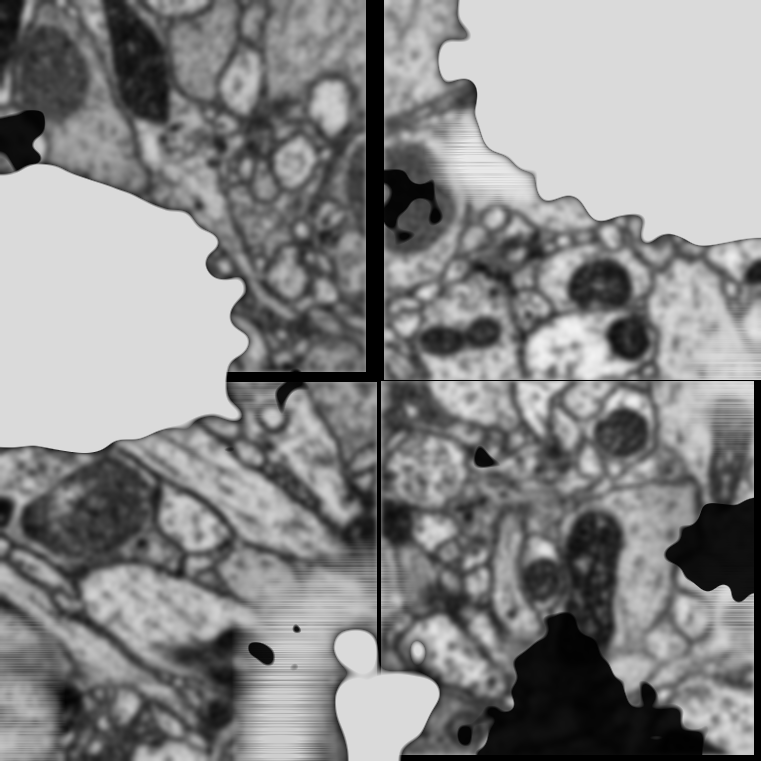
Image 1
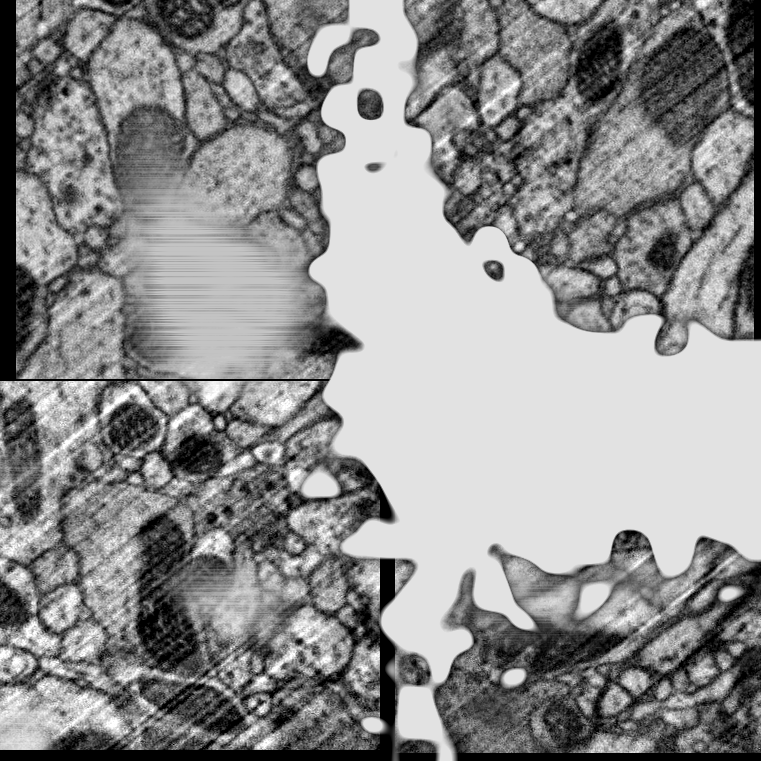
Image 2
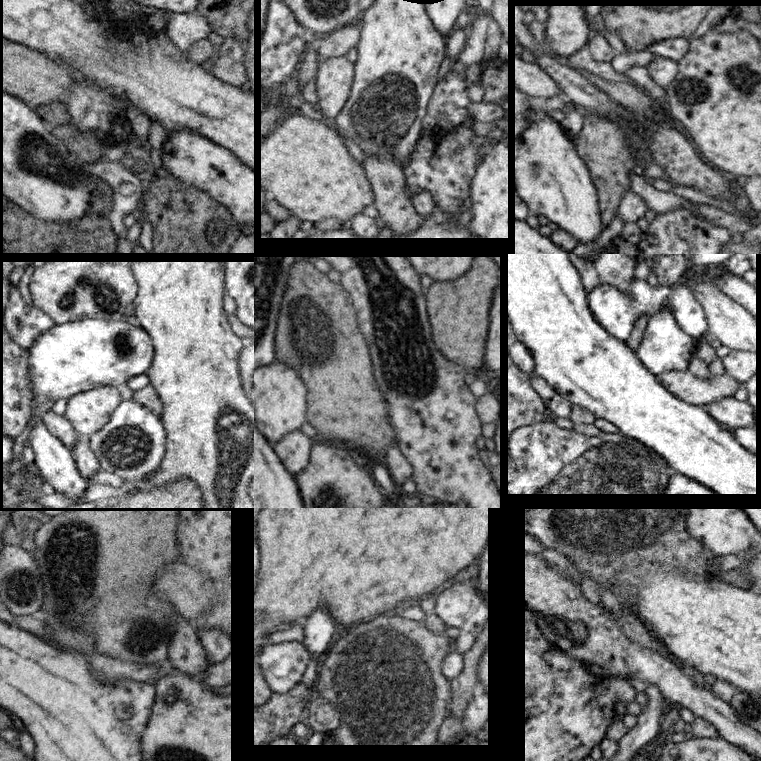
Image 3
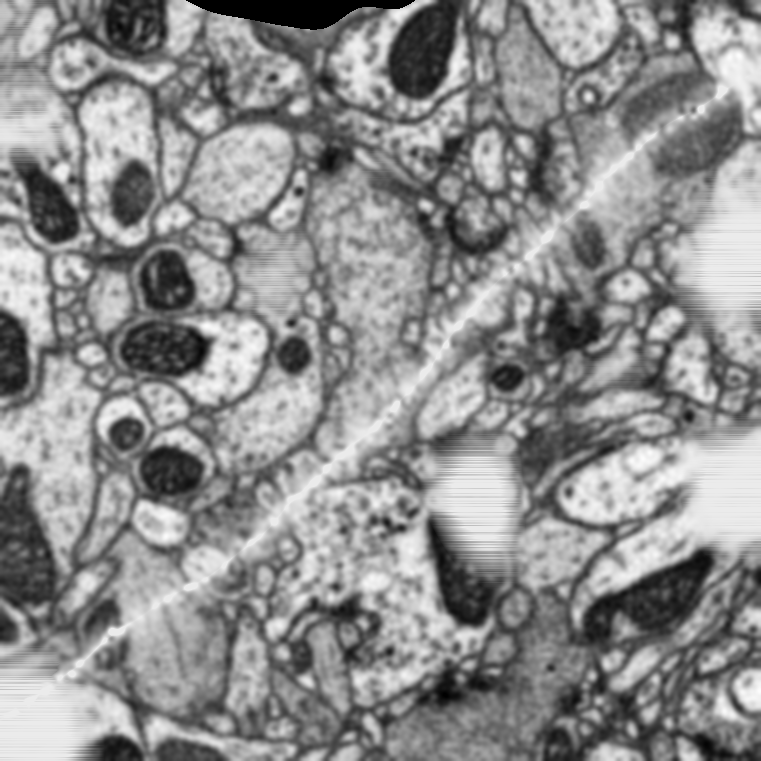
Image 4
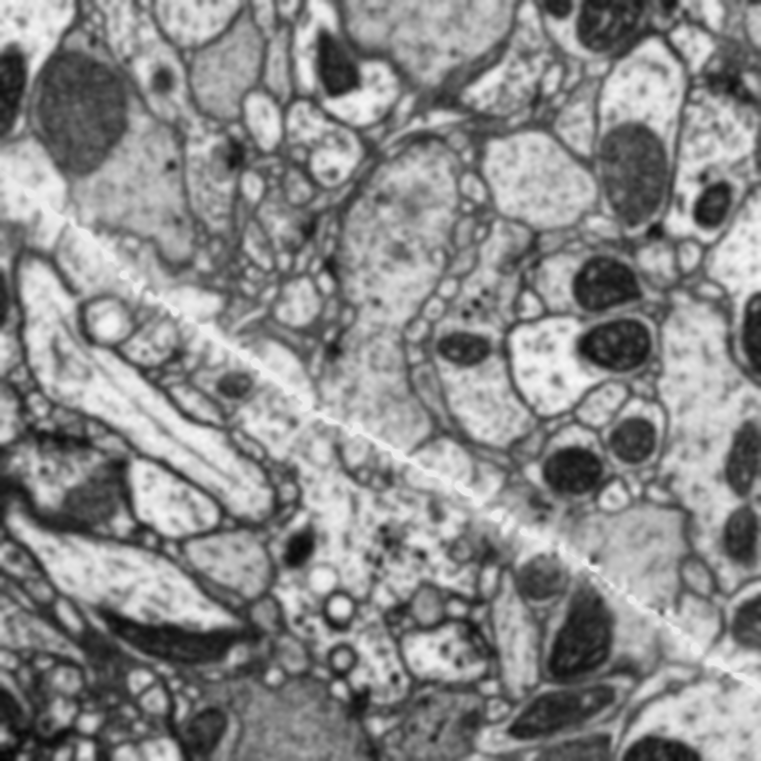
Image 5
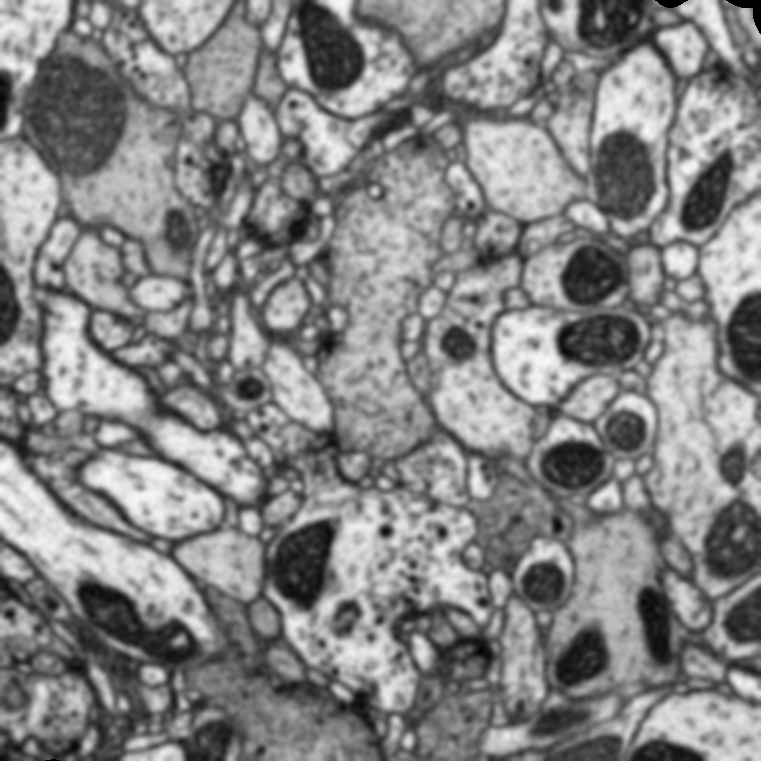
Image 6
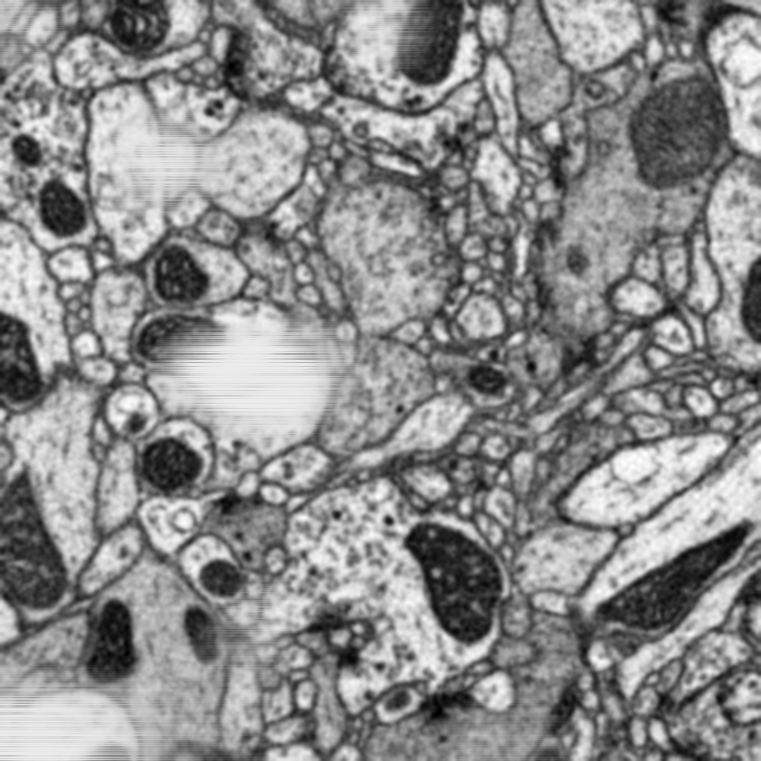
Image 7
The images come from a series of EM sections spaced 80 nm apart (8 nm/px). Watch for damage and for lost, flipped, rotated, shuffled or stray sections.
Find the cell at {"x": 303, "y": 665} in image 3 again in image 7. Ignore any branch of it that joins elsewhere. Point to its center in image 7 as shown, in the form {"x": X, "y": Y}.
{"x": 430, "y": 137}

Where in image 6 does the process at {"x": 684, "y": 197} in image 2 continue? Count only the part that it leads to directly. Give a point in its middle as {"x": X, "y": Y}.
{"x": 49, "y": 272}

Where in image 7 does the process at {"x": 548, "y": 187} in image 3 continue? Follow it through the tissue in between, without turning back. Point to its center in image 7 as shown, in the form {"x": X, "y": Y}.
{"x": 433, "y": 590}

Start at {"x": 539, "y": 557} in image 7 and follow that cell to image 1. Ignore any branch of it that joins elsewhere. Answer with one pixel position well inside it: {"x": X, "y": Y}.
{"x": 265, "y": 579}

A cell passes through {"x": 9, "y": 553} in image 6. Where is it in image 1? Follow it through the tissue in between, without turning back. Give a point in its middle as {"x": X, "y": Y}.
{"x": 31, "y": 565}

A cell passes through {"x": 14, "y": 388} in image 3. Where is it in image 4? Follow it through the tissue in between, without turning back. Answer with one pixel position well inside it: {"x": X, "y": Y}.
{"x": 251, "y": 436}

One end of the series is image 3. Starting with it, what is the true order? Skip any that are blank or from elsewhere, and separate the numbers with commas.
3, 1, 2, 5, 6, 4, 7

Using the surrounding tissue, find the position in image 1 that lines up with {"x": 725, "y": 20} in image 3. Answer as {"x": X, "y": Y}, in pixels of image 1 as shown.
{"x": 467, "y": 267}

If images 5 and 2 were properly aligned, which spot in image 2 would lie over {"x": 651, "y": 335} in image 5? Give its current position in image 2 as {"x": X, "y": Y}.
{"x": 131, "y": 328}

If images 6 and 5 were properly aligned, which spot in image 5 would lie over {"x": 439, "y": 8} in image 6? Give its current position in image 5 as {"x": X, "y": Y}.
{"x": 446, "y": 13}

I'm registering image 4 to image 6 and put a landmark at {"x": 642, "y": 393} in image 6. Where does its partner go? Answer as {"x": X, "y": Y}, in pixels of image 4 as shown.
{"x": 110, "y": 400}

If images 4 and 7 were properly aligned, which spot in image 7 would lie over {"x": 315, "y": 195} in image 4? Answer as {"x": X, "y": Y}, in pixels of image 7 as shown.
{"x": 323, "y": 188}

